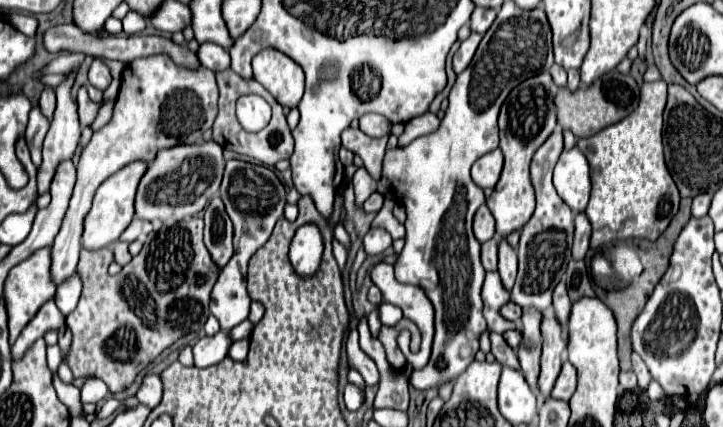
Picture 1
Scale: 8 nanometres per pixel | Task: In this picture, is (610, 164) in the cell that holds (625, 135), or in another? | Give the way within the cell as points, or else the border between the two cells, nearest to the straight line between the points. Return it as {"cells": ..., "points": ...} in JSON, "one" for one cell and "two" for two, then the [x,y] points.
{"cells":"one","points":[[615,148],[615,159]]}

